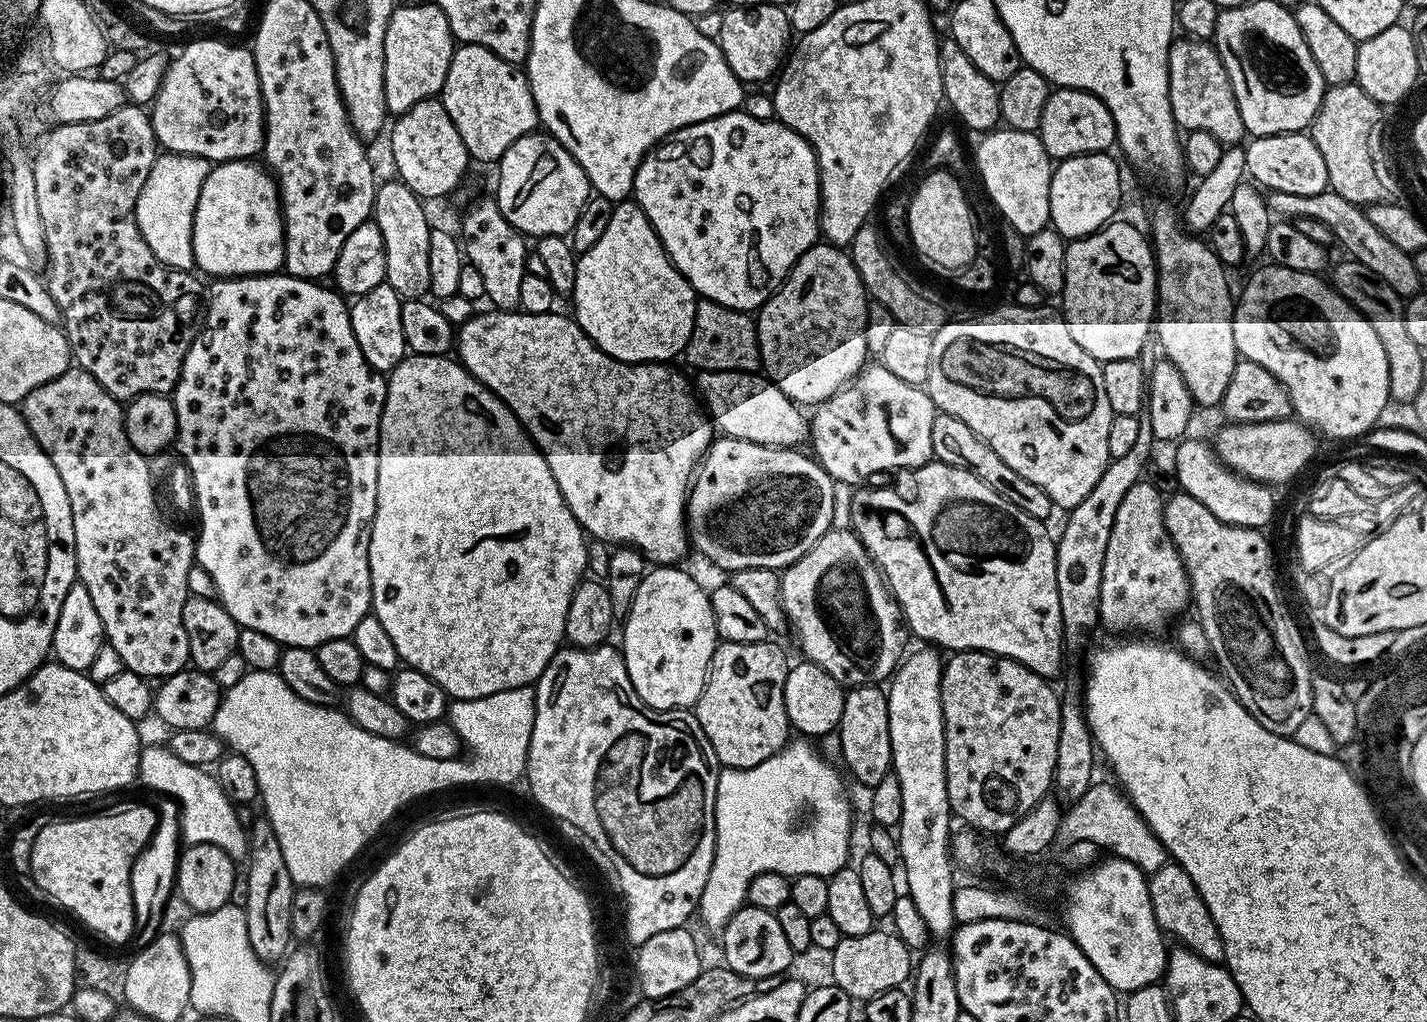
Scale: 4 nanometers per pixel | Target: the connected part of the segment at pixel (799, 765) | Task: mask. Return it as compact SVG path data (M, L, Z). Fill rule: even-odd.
M800 742L804 744L785 743L780 751L773 754L770 758L766 758L766 762L758 762L758 766L750 766L749 768L724 768L718 778L718 786L716 787L716 852L714 854L714 862L710 866L710 878L706 878L706 886L700 895L698 905L698 916L704 919L704 924L708 928L716 928L723 930L726 922L734 915L739 908L745 907L748 898L748 887L750 882L758 874L766 874L773 872L774 874L782 874L789 878L795 878L802 874L818 874L822 877L829 877L835 874L839 868L845 867L849 863L848 847L852 844L852 812L848 809L848 800L844 797L844 784L840 781L840 776L836 773L836 768L829 762L817 749L811 748L811 743Z

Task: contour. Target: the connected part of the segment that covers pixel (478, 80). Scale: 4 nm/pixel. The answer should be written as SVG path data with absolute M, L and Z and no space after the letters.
M460 44L453 51L450 70L446 70L446 82L438 98L444 104L446 114L450 114L450 122L454 122L454 130L458 130L473 161L499 161L509 146L518 142L518 138L535 133L540 124L540 113L536 110L527 75L517 65L498 58L498 54L481 44Z

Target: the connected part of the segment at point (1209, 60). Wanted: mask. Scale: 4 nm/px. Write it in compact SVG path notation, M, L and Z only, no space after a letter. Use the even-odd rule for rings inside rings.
M1191 38L1173 39L1168 47L1168 101L1177 125L1185 133L1206 130L1206 134L1214 134L1214 138L1225 146L1239 145L1245 139L1234 86L1230 86L1230 74L1226 74L1226 66L1222 66L1215 43Z

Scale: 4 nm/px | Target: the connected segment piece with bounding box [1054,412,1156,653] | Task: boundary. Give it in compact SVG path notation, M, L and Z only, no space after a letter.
M1144 412L1139 416L1138 434L1129 453L1109 461L1094 489L1075 508L1069 511L1062 536L1057 539L1055 573L1058 579L1059 606L1062 611L1064 645L1067 651L1076 652L1088 642L1090 630L1099 623L1101 596L1101 574L1105 562L1110 530L1117 517L1118 506L1131 486L1139 483L1144 466L1155 445L1156 439L1151 429L1150 416Z

